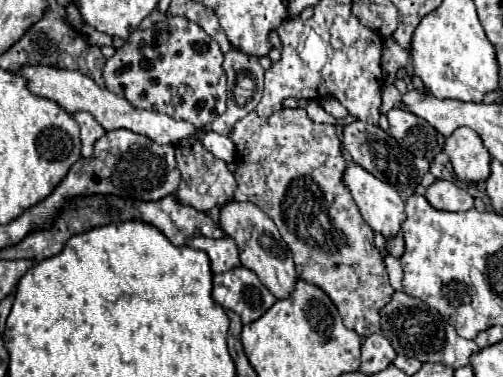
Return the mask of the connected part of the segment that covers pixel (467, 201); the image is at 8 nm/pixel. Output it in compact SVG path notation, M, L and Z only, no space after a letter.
M436 180L426 188L426 200L438 208L438 210L448 210L448 212L460 212L460 210L470 210L474 208L474 198L458 188L450 180Z

